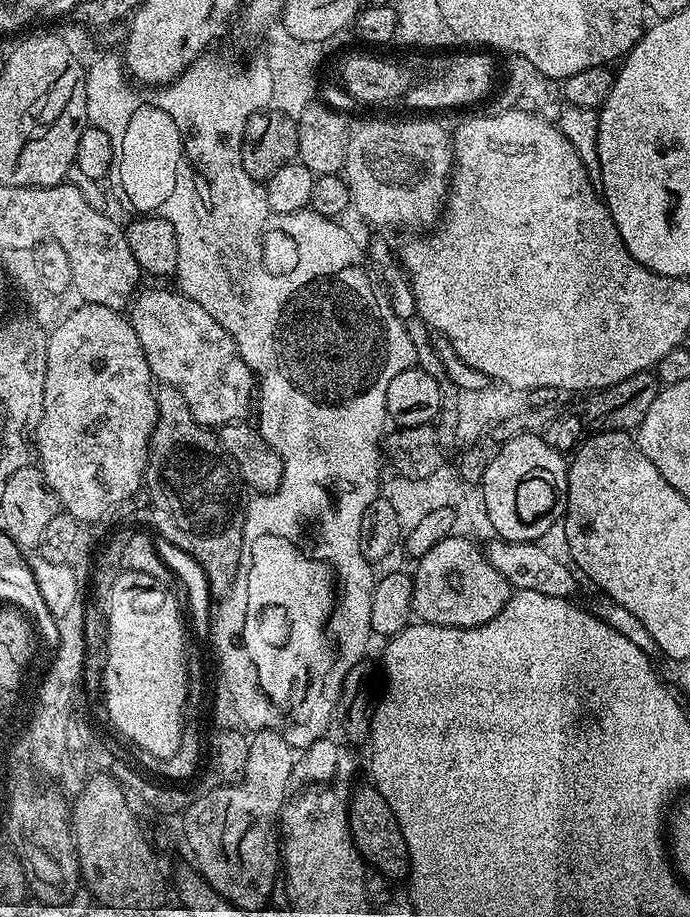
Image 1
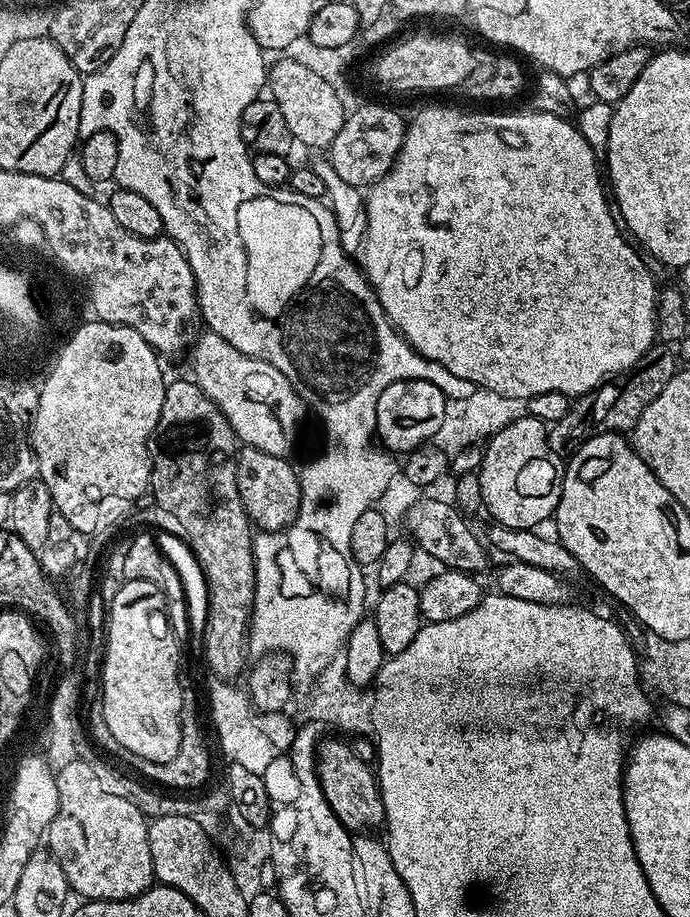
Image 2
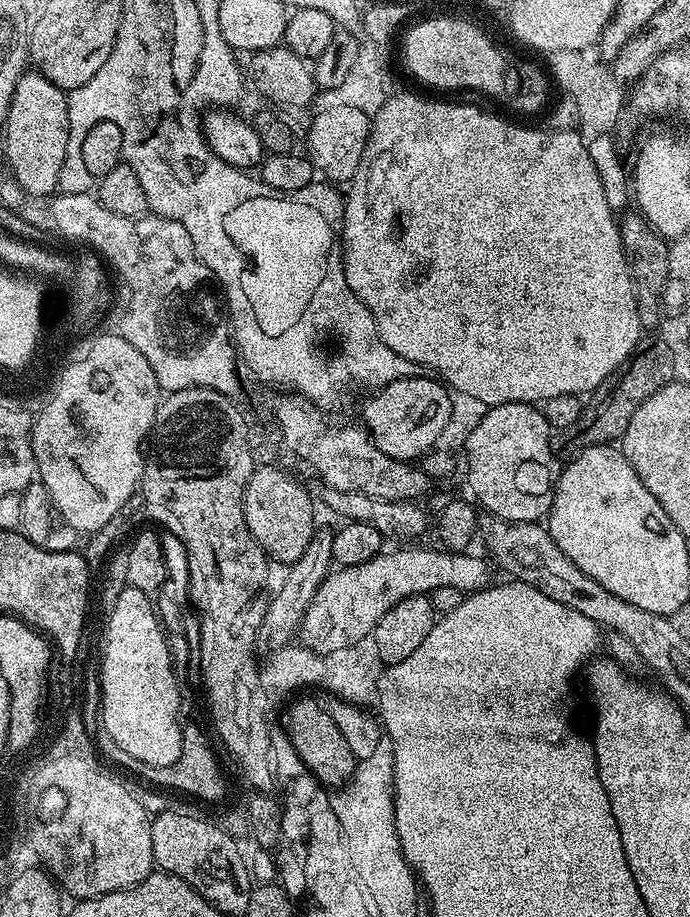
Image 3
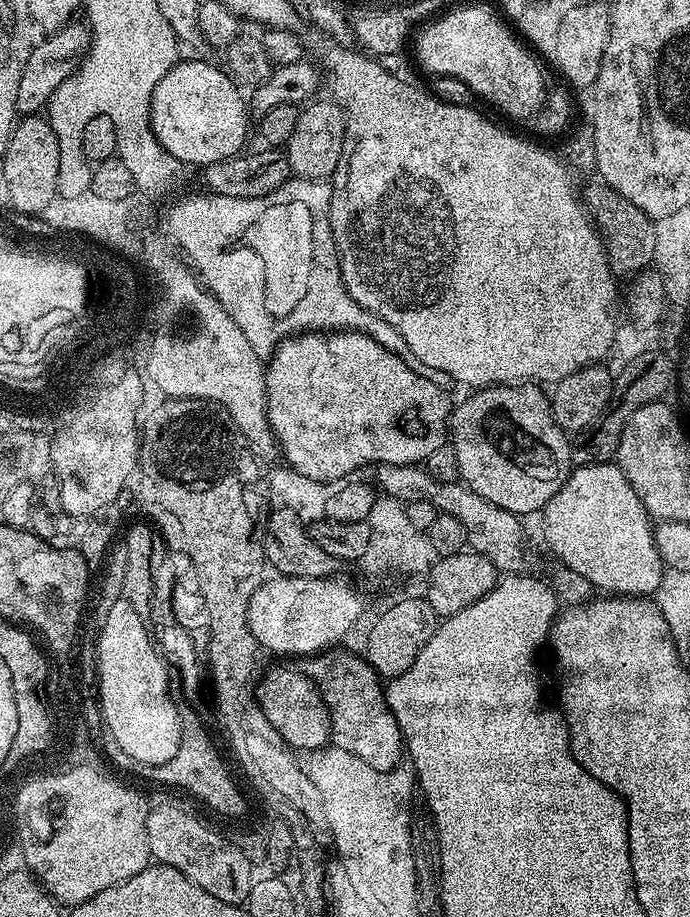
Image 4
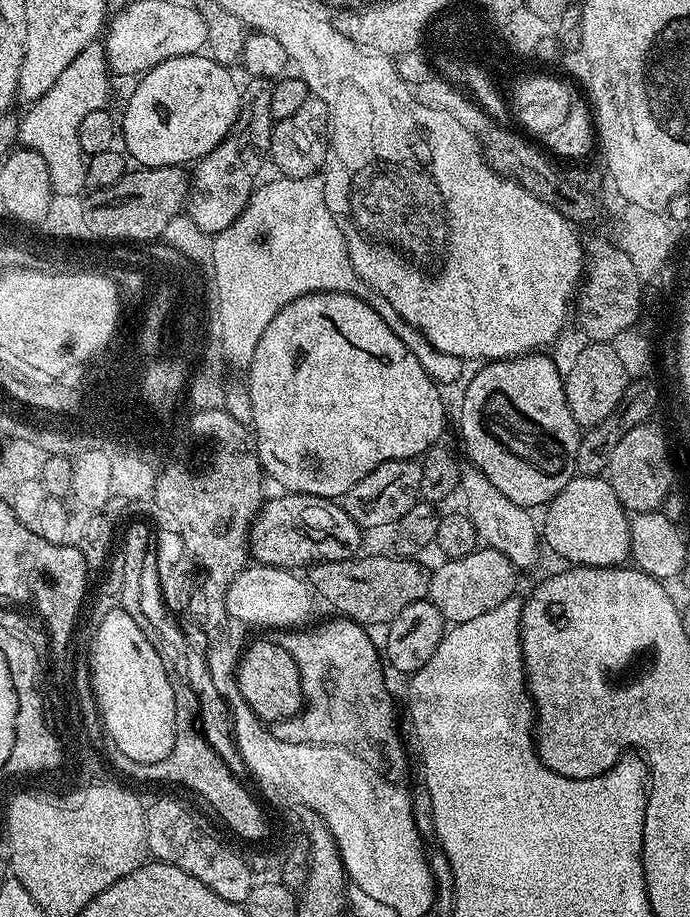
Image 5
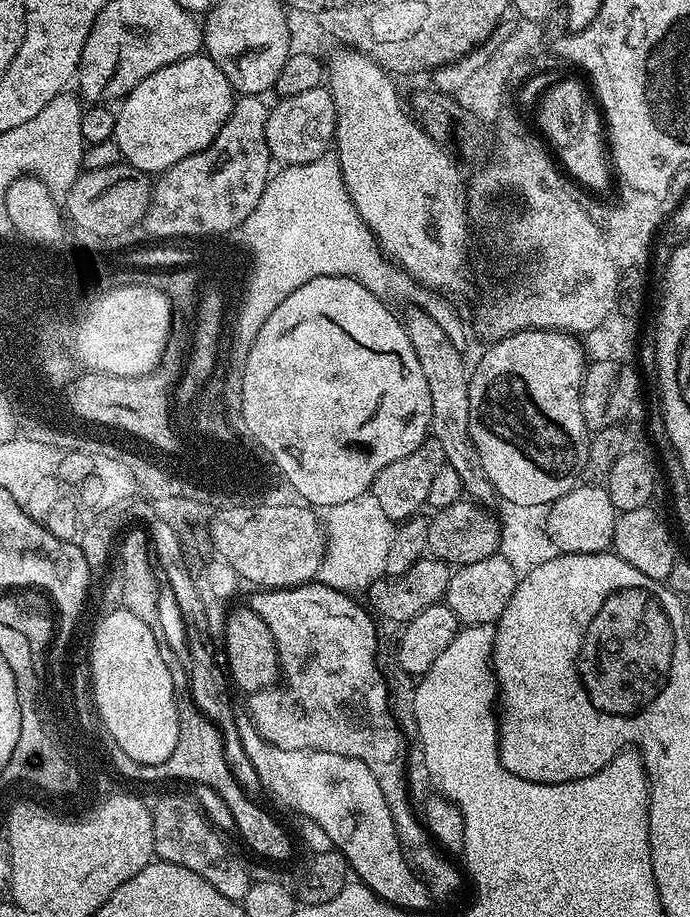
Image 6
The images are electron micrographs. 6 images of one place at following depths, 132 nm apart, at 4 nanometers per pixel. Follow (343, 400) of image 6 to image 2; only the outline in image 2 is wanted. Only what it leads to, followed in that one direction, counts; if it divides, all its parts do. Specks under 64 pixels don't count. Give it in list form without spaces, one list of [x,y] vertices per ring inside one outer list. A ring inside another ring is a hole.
[[[403,380],[386,386],[378,398],[376,411],[375,435],[379,443],[389,452],[413,452],[429,443],[435,437],[438,426],[442,426],[445,403],[442,390],[425,380]]]

